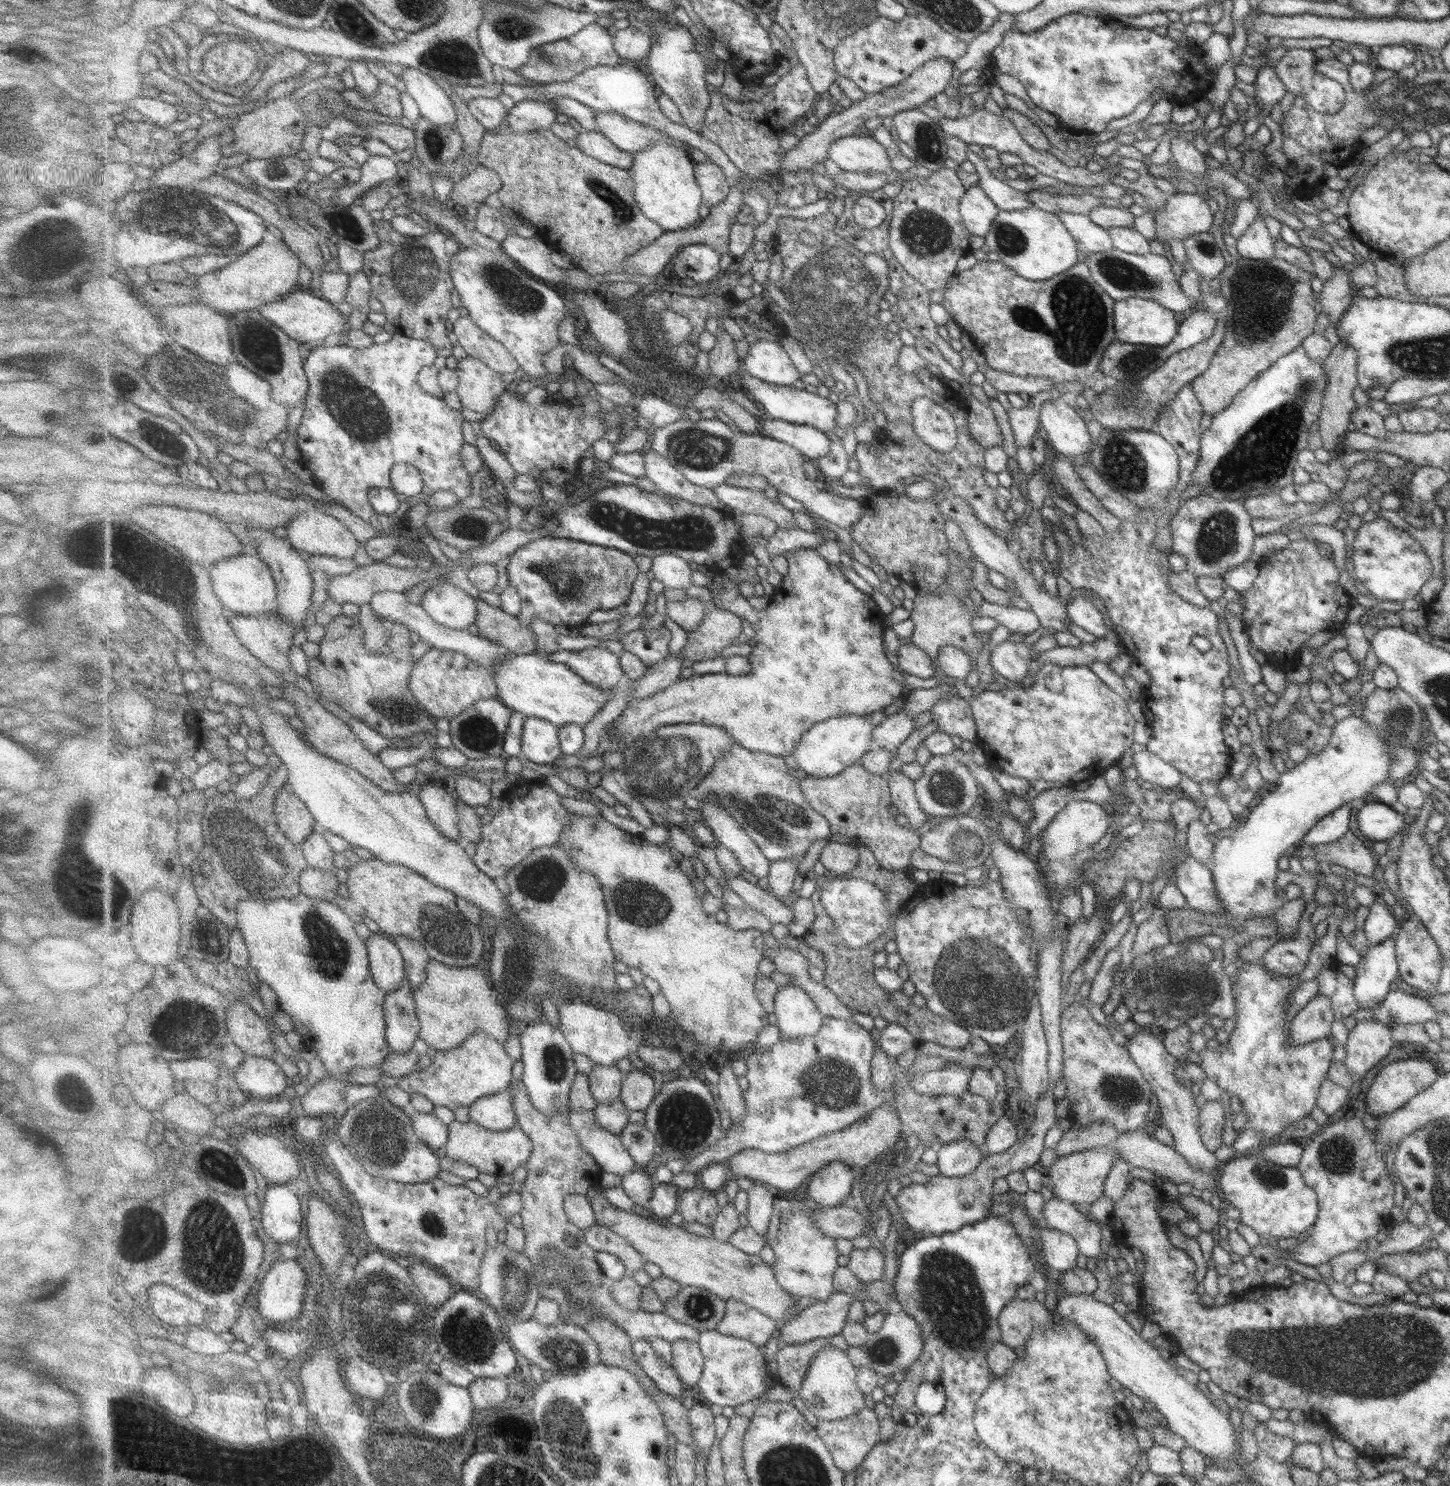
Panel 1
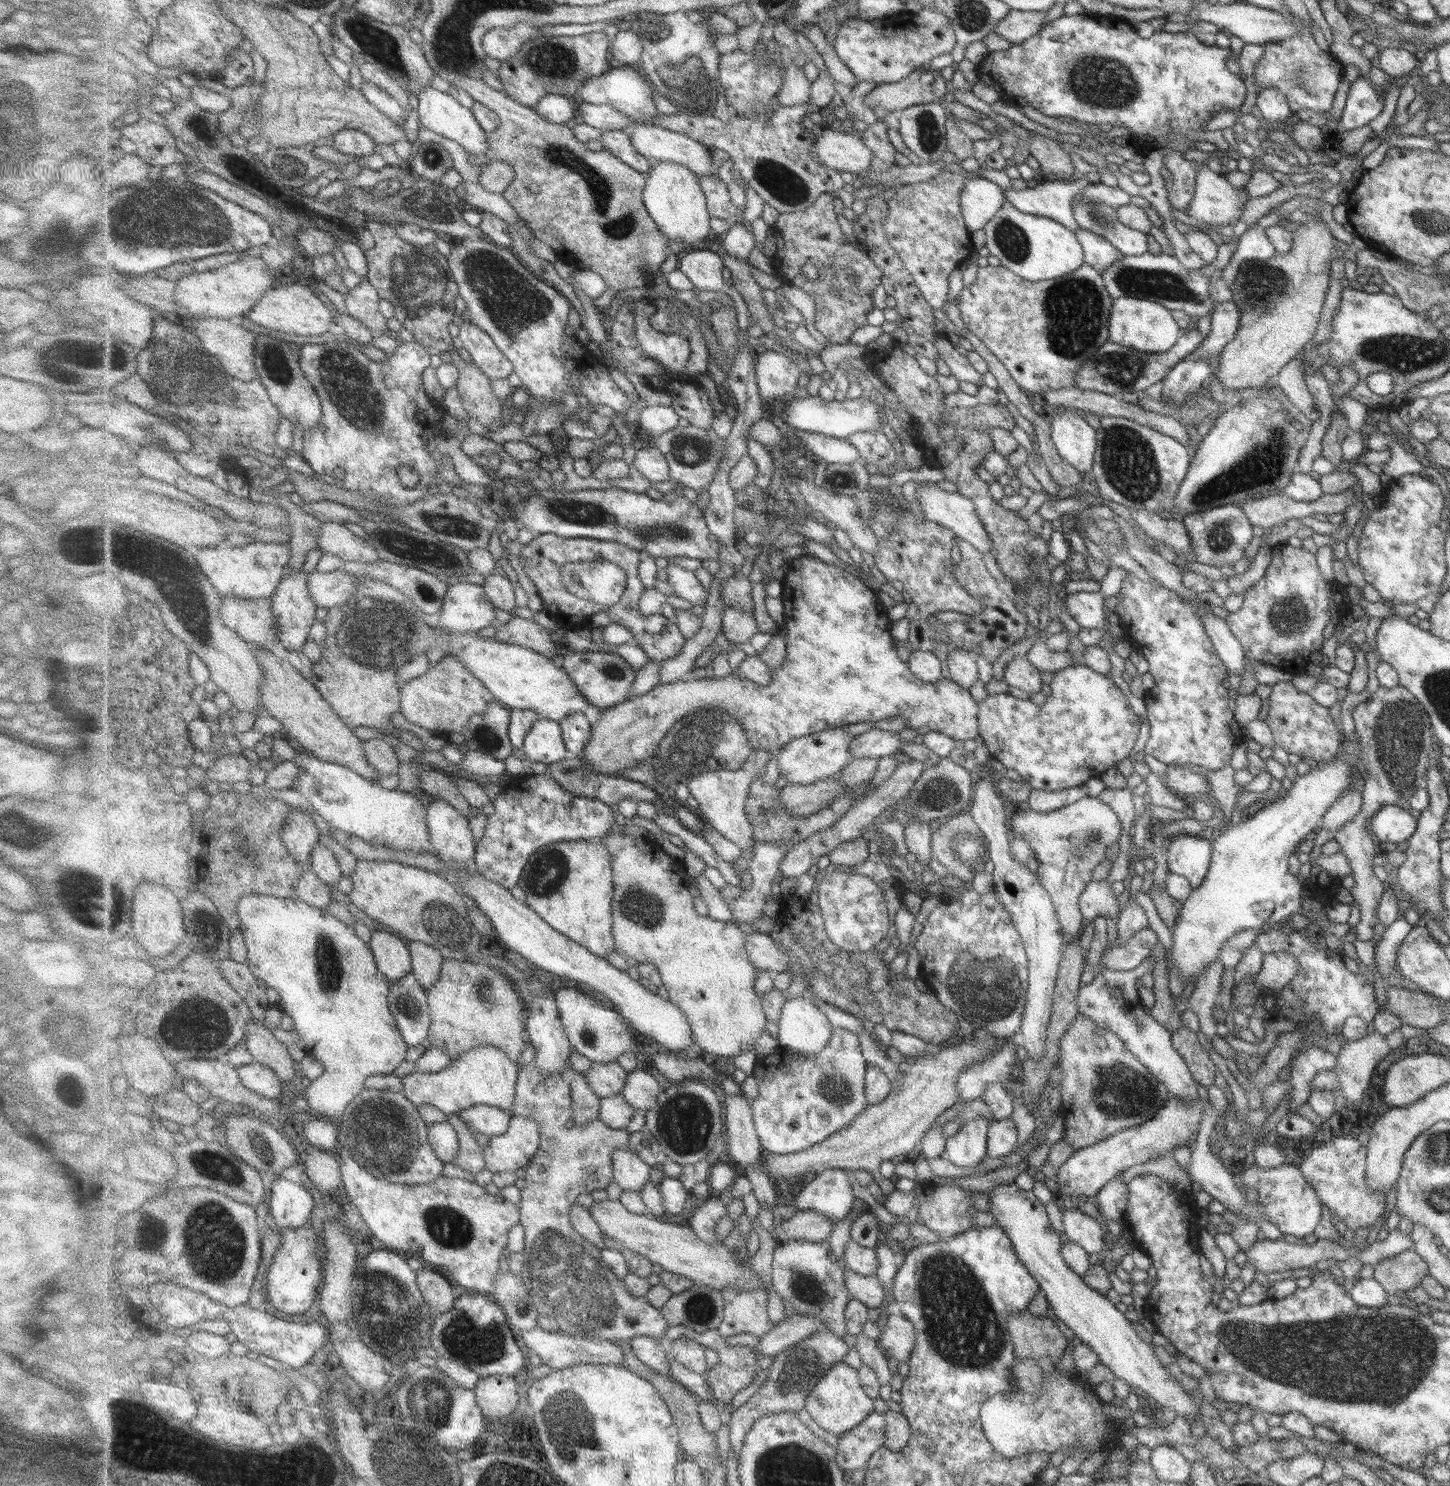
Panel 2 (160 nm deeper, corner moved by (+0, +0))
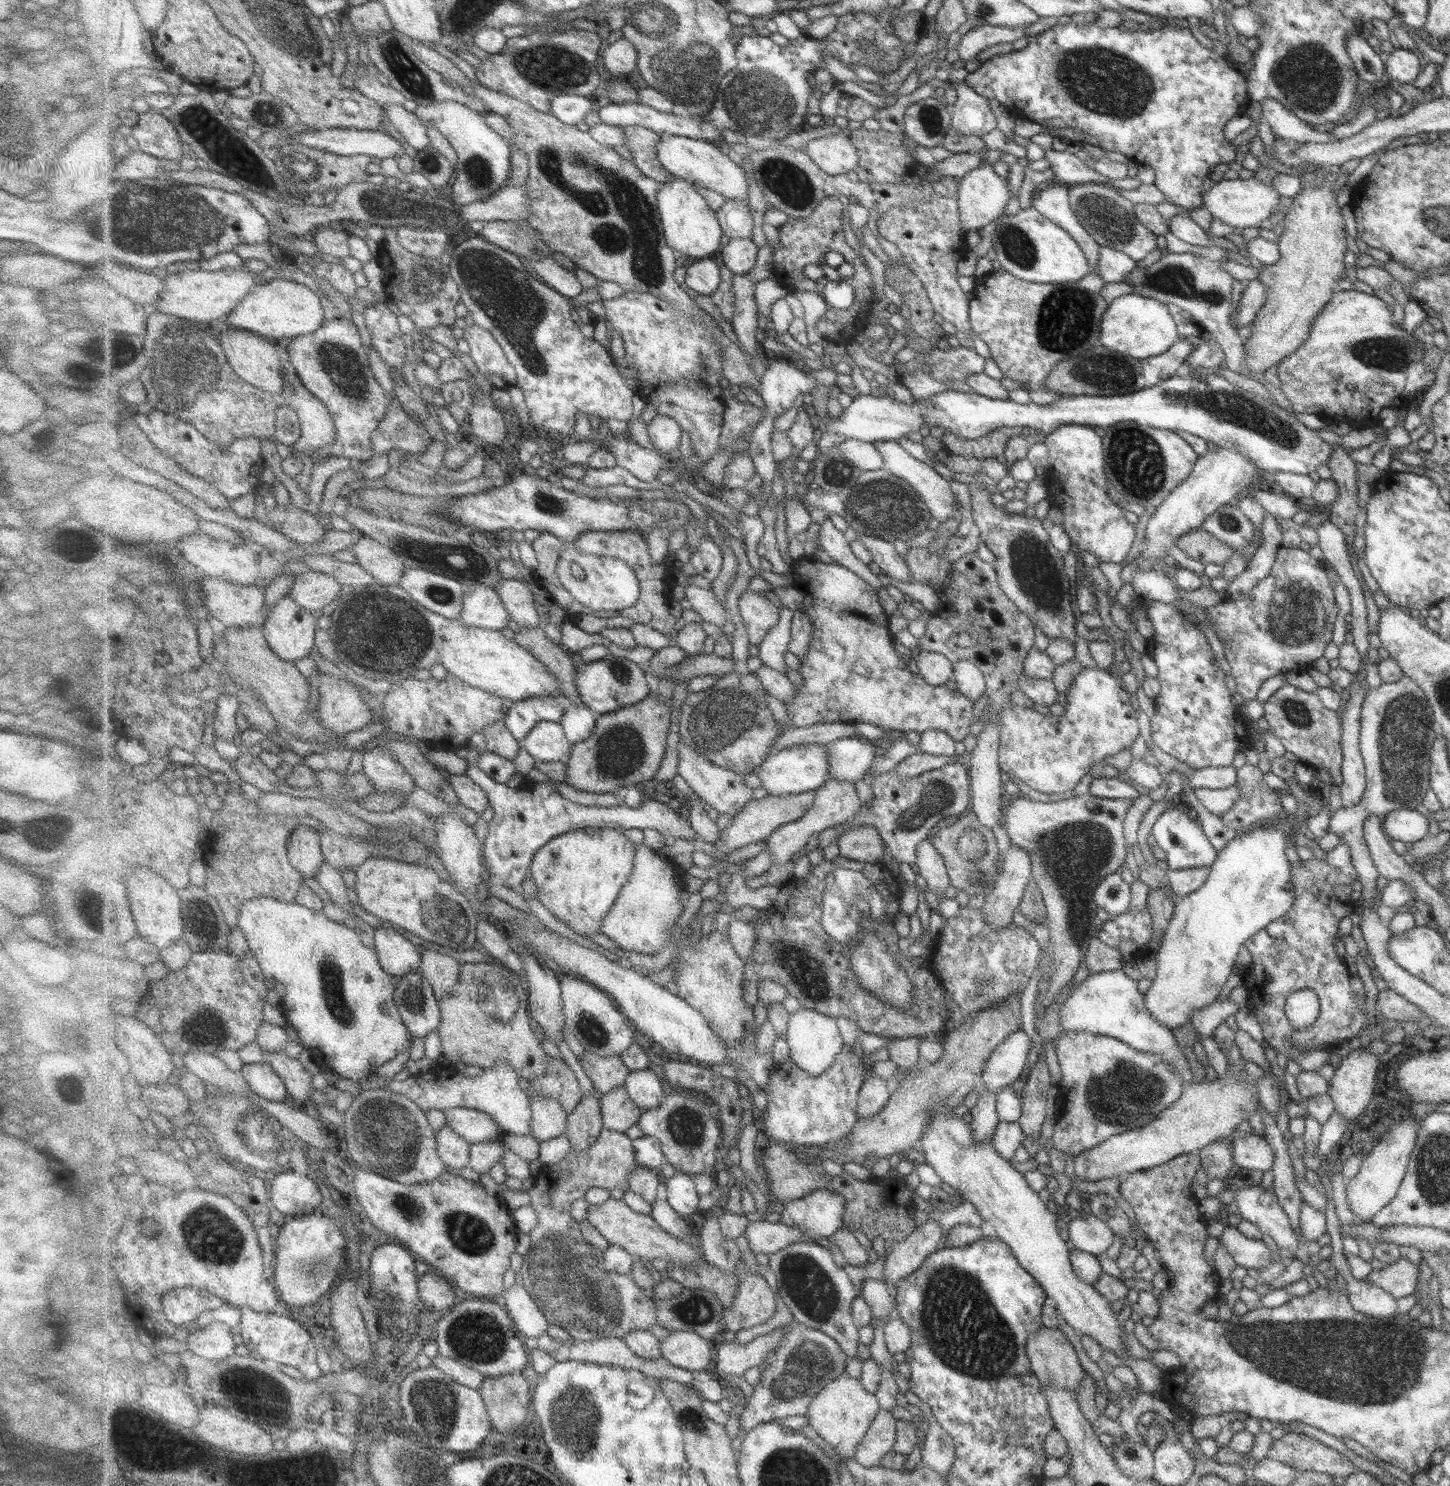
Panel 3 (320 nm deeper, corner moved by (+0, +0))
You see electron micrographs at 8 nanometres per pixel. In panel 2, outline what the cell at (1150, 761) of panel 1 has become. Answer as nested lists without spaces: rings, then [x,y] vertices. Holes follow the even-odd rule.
[[[1167,765],[1165,775],[1158,776],[1175,794],[1190,799],[1193,794],[1209,794],[1210,784],[1205,776],[1182,769],[1179,766]]]

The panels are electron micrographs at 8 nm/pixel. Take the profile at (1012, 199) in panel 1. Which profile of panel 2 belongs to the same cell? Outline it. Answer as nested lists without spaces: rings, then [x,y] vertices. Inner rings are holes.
[[[1085,177],[1071,180],[1041,179],[1021,191],[1008,188],[1006,199],[1020,211],[1054,219],[1075,232],[1078,226],[1072,215],[1072,198],[1088,184]]]

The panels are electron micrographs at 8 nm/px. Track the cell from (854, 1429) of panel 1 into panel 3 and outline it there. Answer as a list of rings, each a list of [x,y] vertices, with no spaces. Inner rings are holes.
[[[880,1409],[863,1443],[857,1447],[858,1453],[855,1459],[859,1464],[873,1468],[880,1466],[886,1460],[886,1456],[894,1450],[898,1442],[897,1422],[898,1419],[891,1414],[891,1411]]]

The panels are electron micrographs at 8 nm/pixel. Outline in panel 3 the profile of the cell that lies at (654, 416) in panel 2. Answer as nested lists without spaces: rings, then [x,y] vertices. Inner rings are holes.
[[[657,415],[647,426],[650,440],[663,456],[677,452],[681,448],[682,426],[667,416]]]

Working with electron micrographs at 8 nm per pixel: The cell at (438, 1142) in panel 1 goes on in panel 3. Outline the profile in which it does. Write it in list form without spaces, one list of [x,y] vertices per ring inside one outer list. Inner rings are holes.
[[[447,1125],[437,1132],[437,1138],[438,1153],[443,1162],[446,1162],[454,1171],[465,1173],[470,1166],[472,1144]]]

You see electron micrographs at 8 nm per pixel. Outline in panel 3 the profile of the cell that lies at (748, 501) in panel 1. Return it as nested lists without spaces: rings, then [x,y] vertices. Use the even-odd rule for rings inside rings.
[[[827,519],[820,525],[820,547],[828,554],[833,562],[855,571],[855,574],[863,577],[871,586],[874,586],[875,590],[885,589],[883,582],[879,580],[877,574],[869,568],[868,564],[865,564],[858,556],[855,556],[850,541],[845,538],[845,534],[841,530],[835,528],[830,519]]]

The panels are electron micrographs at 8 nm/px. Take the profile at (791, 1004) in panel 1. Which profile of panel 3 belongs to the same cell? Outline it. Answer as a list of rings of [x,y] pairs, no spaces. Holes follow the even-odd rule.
[[[802,1006],[790,1015],[785,1040],[793,1062],[811,1076],[821,1076],[831,1069],[836,1064],[838,1054],[842,1054],[846,1046],[838,1027],[838,1019]]]

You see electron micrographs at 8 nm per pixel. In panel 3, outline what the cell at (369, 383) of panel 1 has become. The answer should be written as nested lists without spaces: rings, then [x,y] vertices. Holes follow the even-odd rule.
[[[333,316],[327,318],[321,329],[287,342],[284,355],[289,358],[301,382],[330,410],[336,426],[336,442],[312,454],[313,462],[327,457],[354,458],[360,463],[374,456],[371,435],[391,408],[391,395],[374,378],[370,358],[365,352],[359,328],[352,320]]]

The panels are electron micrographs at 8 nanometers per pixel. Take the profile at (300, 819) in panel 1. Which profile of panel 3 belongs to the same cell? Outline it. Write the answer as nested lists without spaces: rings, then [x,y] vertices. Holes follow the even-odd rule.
[[[300,822],[289,840],[288,858],[305,879],[316,879],[324,863],[320,834]]]

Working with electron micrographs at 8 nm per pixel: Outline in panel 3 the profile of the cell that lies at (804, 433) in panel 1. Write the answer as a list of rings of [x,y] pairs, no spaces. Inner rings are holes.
[[[845,439],[837,446],[843,451],[847,460],[863,472],[875,472],[884,469],[883,455],[874,443],[857,439]]]

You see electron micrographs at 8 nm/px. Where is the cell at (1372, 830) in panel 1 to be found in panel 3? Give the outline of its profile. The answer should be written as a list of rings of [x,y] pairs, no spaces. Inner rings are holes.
[[[1400,809],[1389,812],[1382,818],[1381,827],[1389,840],[1404,843],[1415,843],[1428,835],[1425,816],[1415,810]]]

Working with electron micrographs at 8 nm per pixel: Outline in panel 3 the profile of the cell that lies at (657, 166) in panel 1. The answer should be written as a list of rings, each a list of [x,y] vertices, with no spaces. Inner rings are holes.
[[[674,178],[670,182],[660,184],[658,205],[668,245],[677,252],[696,260],[718,257],[721,247],[722,231],[718,212],[714,211],[706,198],[699,194],[698,187],[683,178]]]

